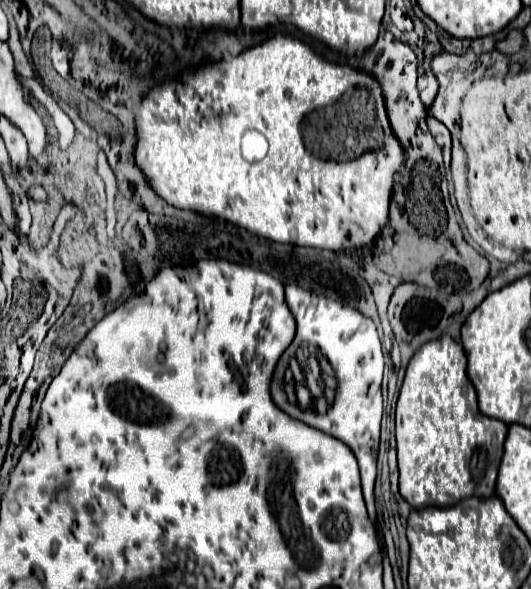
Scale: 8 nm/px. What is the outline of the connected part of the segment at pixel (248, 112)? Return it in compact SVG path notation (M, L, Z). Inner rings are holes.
M279 32L273 38L247 48L239 56L219 62L203 62L191 70L185 70L179 80L165 80L153 86L135 106L133 116L137 138L133 146L133 162L145 176L147 186L167 204L179 210L199 212L231 222L255 236L279 244L331 252L375 246L383 230L389 228L389 208L395 188L393 176L399 172L399 168L403 168L405 152L391 132L375 78L369 72L357 70L349 64L343 66L325 60L309 44L287 32ZM353 86L365 86L375 102L379 100L377 118L383 128L385 148L367 152L351 162L321 160L303 144L303 118L315 108L331 104L331 100L337 100ZM245 130L259 130L267 138L269 152L261 162L251 164L243 160L239 142Z

